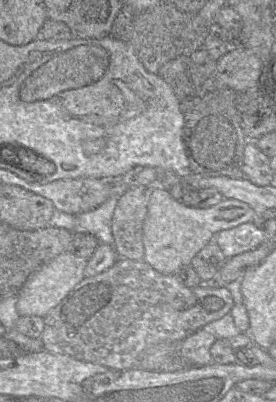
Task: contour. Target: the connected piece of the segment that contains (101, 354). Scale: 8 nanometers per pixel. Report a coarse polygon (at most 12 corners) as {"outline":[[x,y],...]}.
{"outline":[[119,258],[47,313],[47,352],[111,370],[230,313],[187,287]]}

